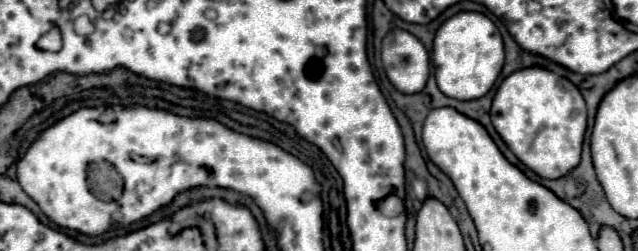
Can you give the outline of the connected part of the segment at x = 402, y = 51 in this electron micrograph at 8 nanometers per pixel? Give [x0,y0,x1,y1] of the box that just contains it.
[382,30,430,94]

